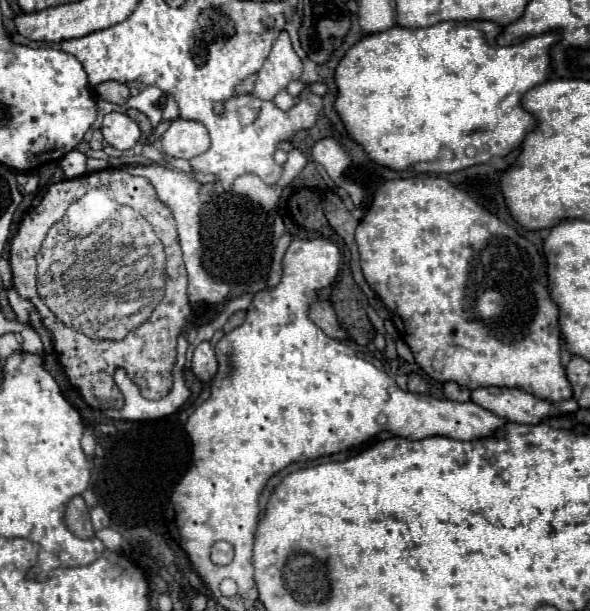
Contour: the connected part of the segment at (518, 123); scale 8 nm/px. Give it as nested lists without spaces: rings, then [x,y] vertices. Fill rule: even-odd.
[[[440,22],[440,24],[428,26],[428,28],[394,26],[390,30],[364,36],[360,42],[356,42],[346,52],[346,56],[338,62],[336,72],[334,72],[334,78],[336,78],[334,82],[338,88],[338,94],[334,100],[334,110],[340,116],[340,120],[344,122],[344,128],[348,132],[350,140],[360,144],[372,162],[386,166],[390,170],[406,170],[406,168],[418,164],[418,170],[414,170],[414,172],[436,172],[436,174],[450,174],[450,172],[458,172],[458,170],[464,170],[464,168],[470,168],[476,164],[484,164],[492,156],[506,156],[512,148],[520,146],[524,136],[534,128],[534,118],[530,112],[526,112],[520,106],[520,98],[526,94],[526,90],[542,84],[548,78],[548,74],[550,74],[548,50],[558,40],[558,36],[556,34],[540,34],[540,36],[526,38],[524,42],[518,42],[512,46],[496,46],[494,38],[498,34],[500,34],[500,26],[494,22]]]

